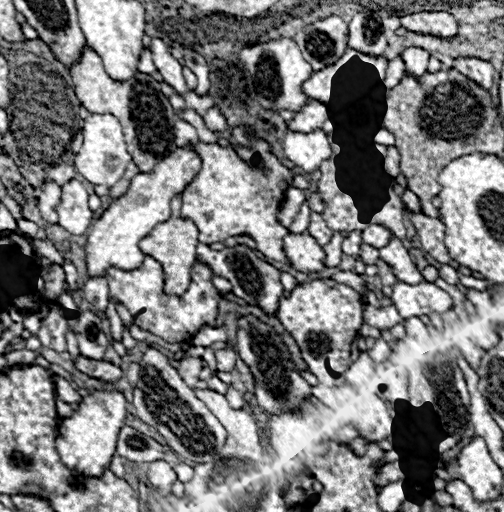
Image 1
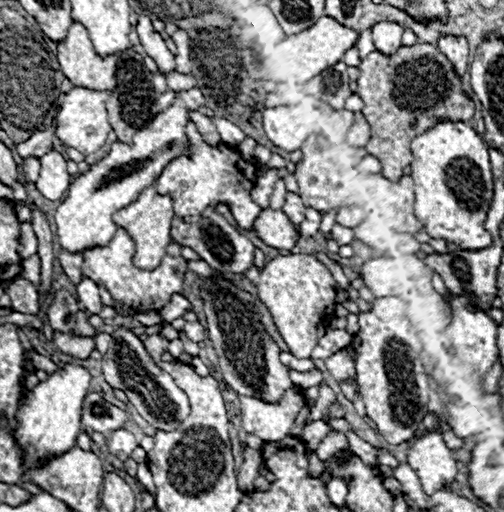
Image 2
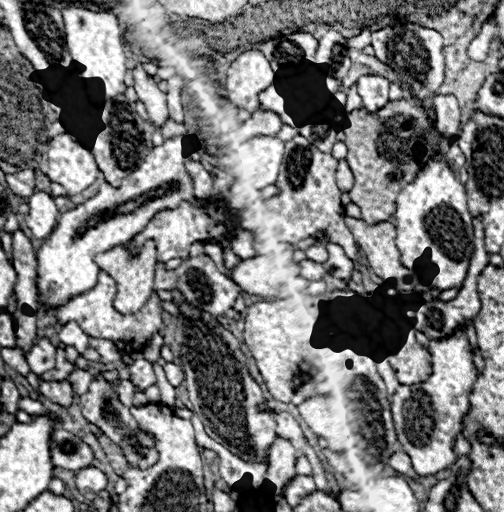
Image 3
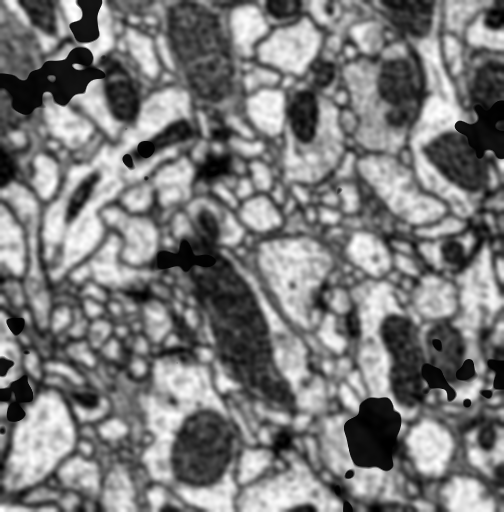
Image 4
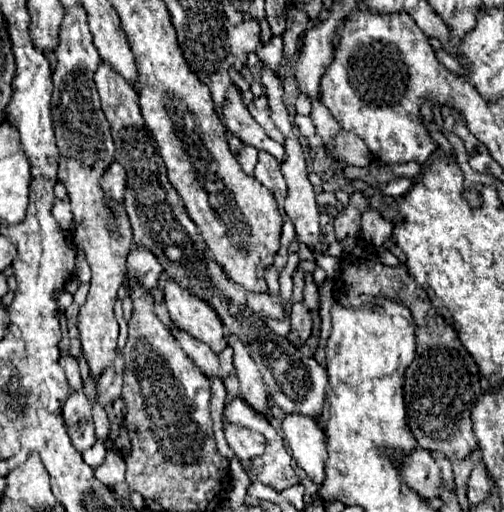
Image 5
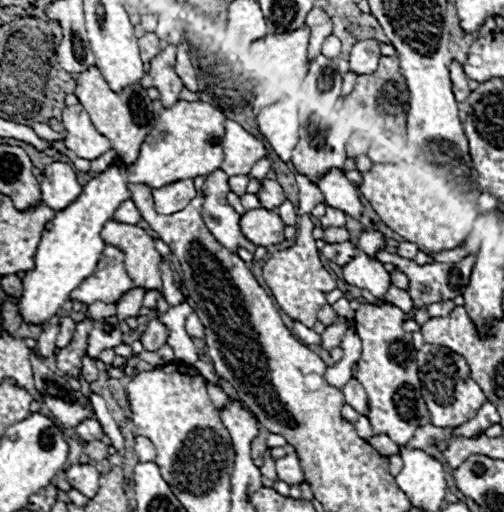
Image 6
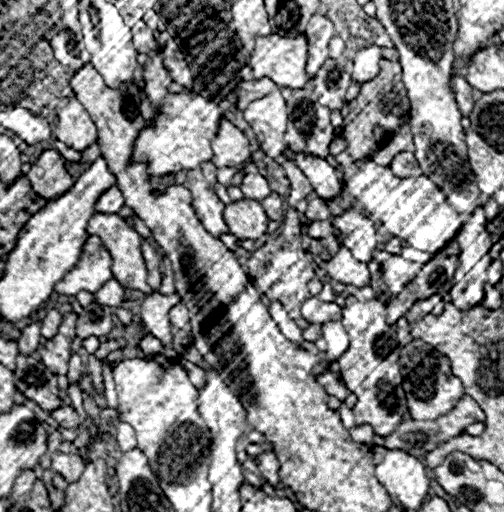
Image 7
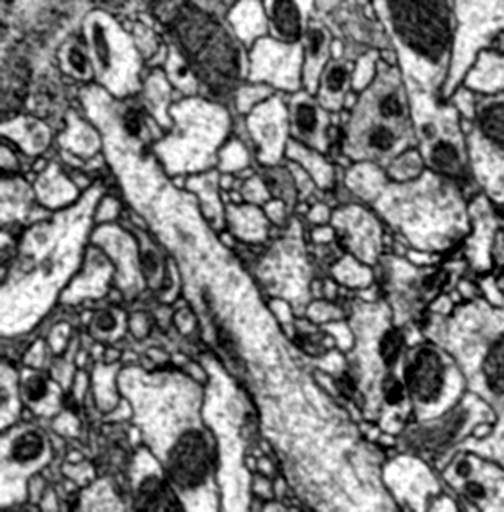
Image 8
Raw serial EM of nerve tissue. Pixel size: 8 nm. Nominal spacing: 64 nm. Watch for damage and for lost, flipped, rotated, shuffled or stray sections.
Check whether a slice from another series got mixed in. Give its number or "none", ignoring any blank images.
5

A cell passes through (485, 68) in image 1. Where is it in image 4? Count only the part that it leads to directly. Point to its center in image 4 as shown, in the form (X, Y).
(452, 47)

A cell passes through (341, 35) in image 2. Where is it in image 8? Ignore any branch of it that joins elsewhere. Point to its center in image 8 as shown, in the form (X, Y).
(280, 64)

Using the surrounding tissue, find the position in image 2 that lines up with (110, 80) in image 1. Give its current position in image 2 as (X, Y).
(94, 48)

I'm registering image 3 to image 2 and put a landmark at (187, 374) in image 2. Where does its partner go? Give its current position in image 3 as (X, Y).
(165, 417)

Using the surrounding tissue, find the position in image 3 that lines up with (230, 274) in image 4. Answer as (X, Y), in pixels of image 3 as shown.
(215, 334)

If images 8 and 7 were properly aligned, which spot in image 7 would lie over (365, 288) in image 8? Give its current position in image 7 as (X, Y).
(359, 287)

